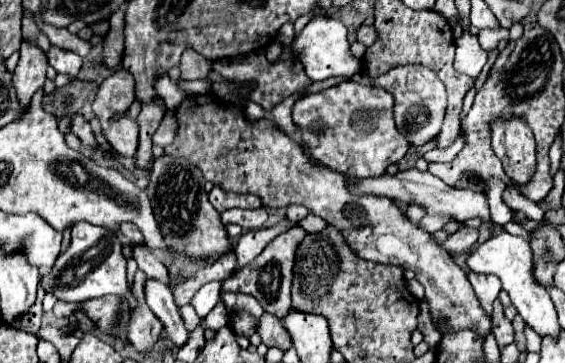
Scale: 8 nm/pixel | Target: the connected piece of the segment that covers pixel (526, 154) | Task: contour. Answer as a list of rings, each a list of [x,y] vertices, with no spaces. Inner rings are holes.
[[[496,119],[492,123],[492,149],[508,177],[526,183],[536,169],[536,145],[532,131],[520,119]]]

